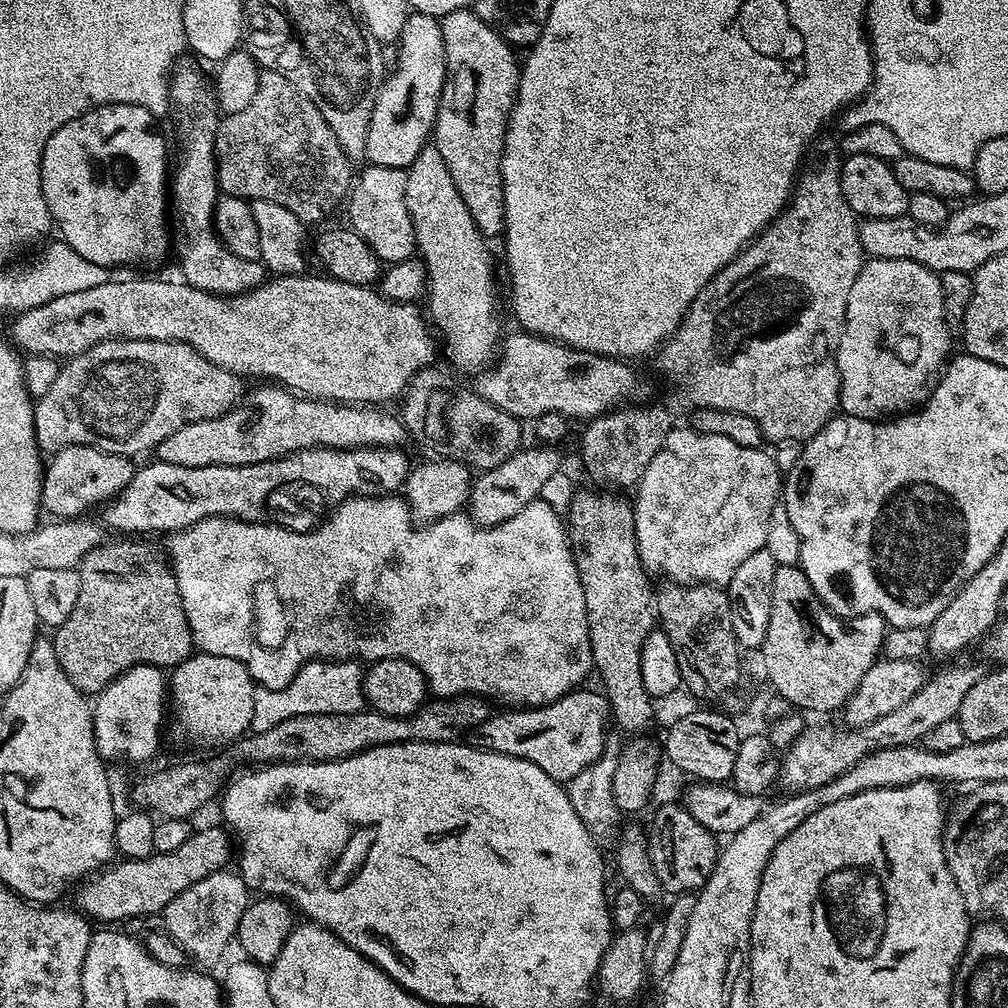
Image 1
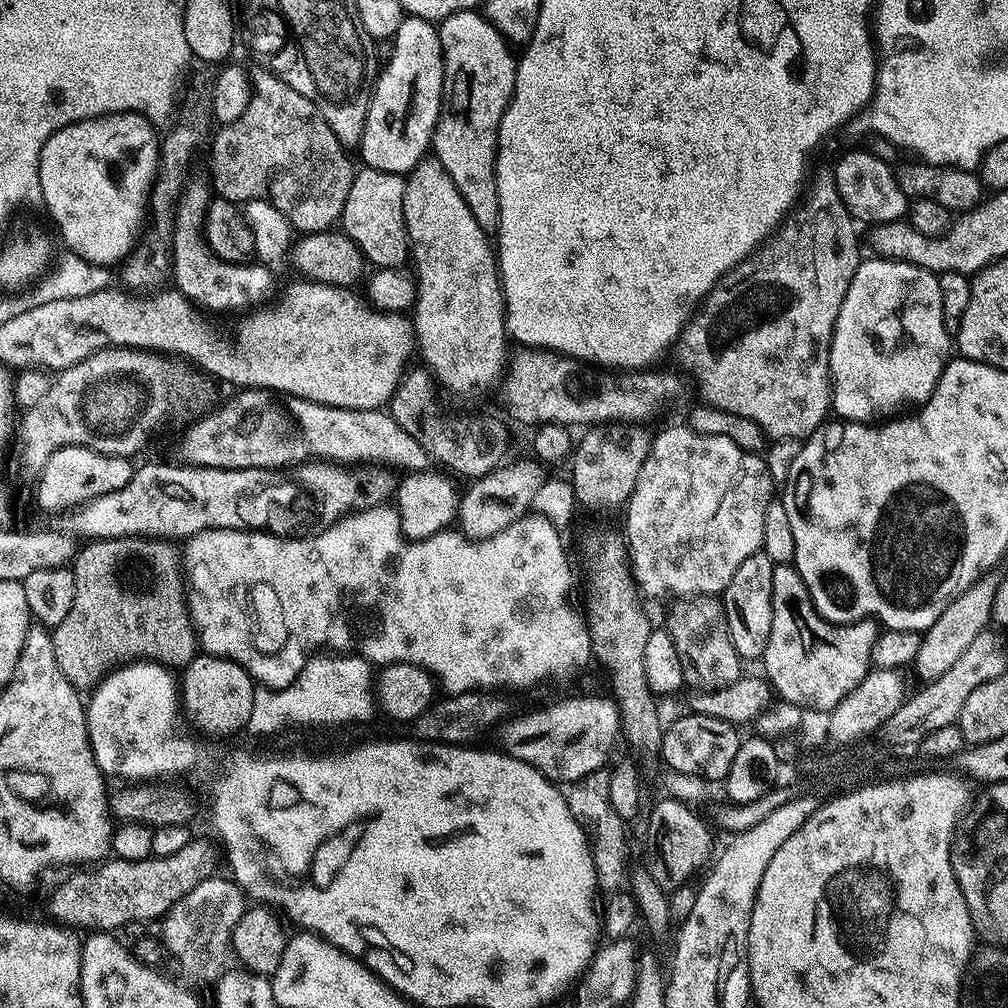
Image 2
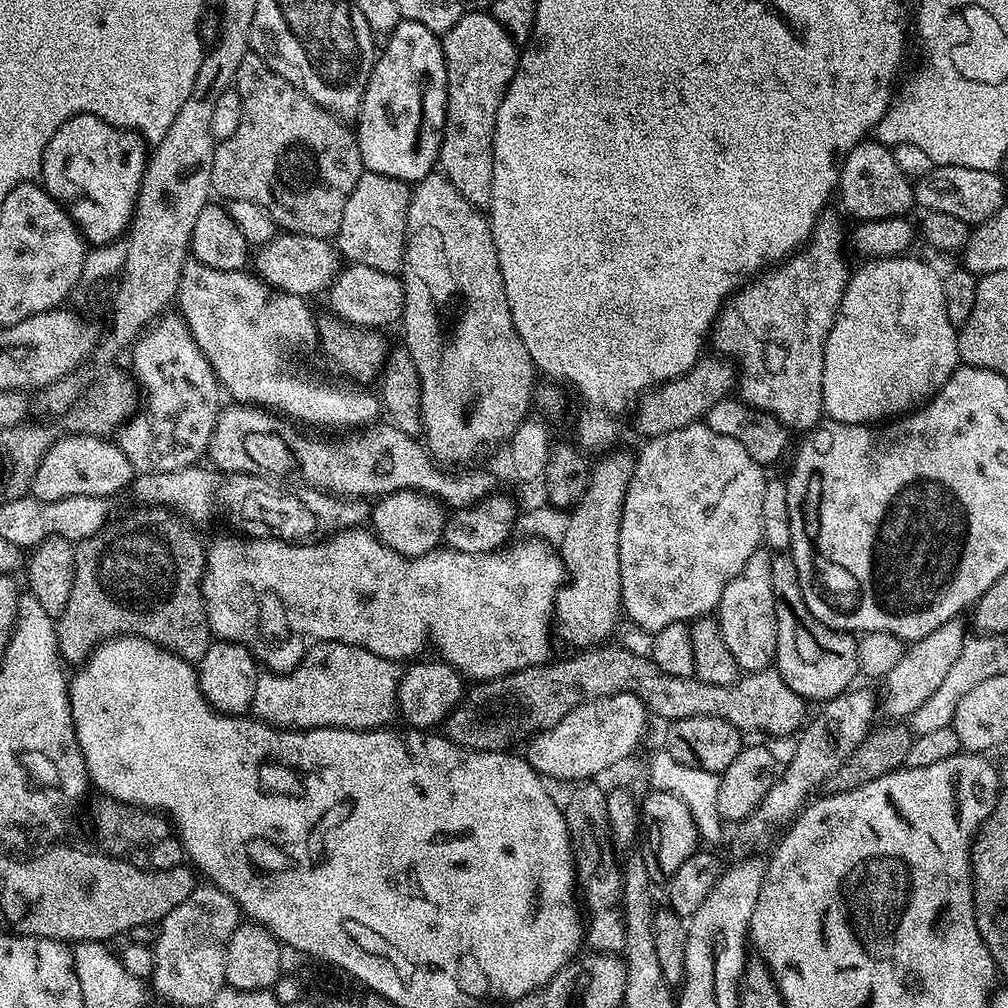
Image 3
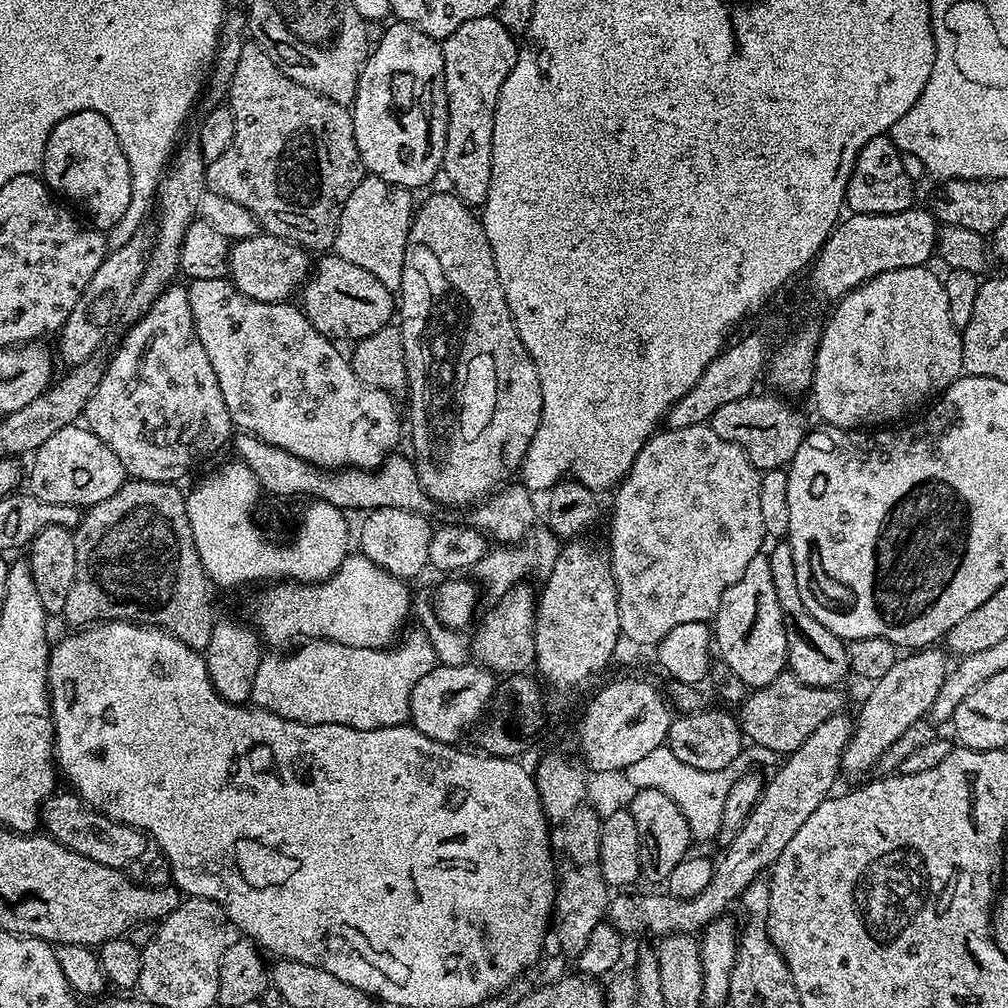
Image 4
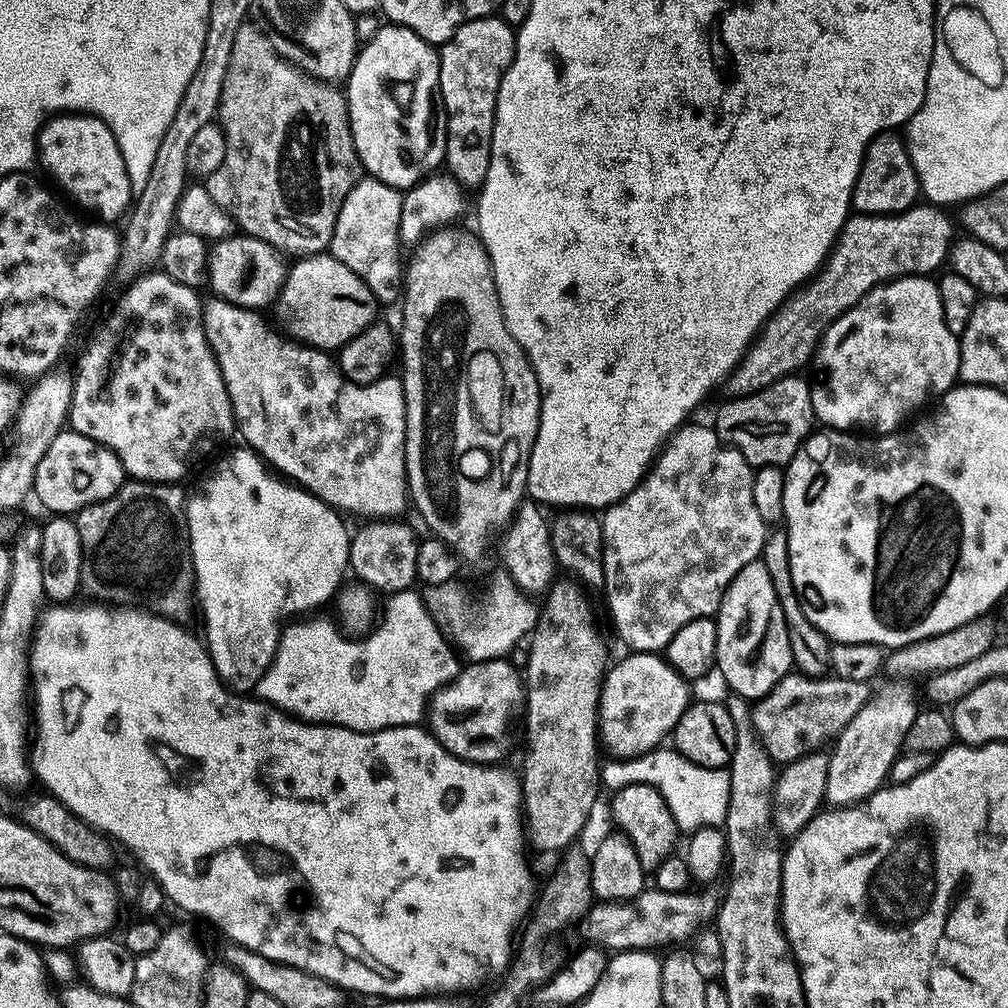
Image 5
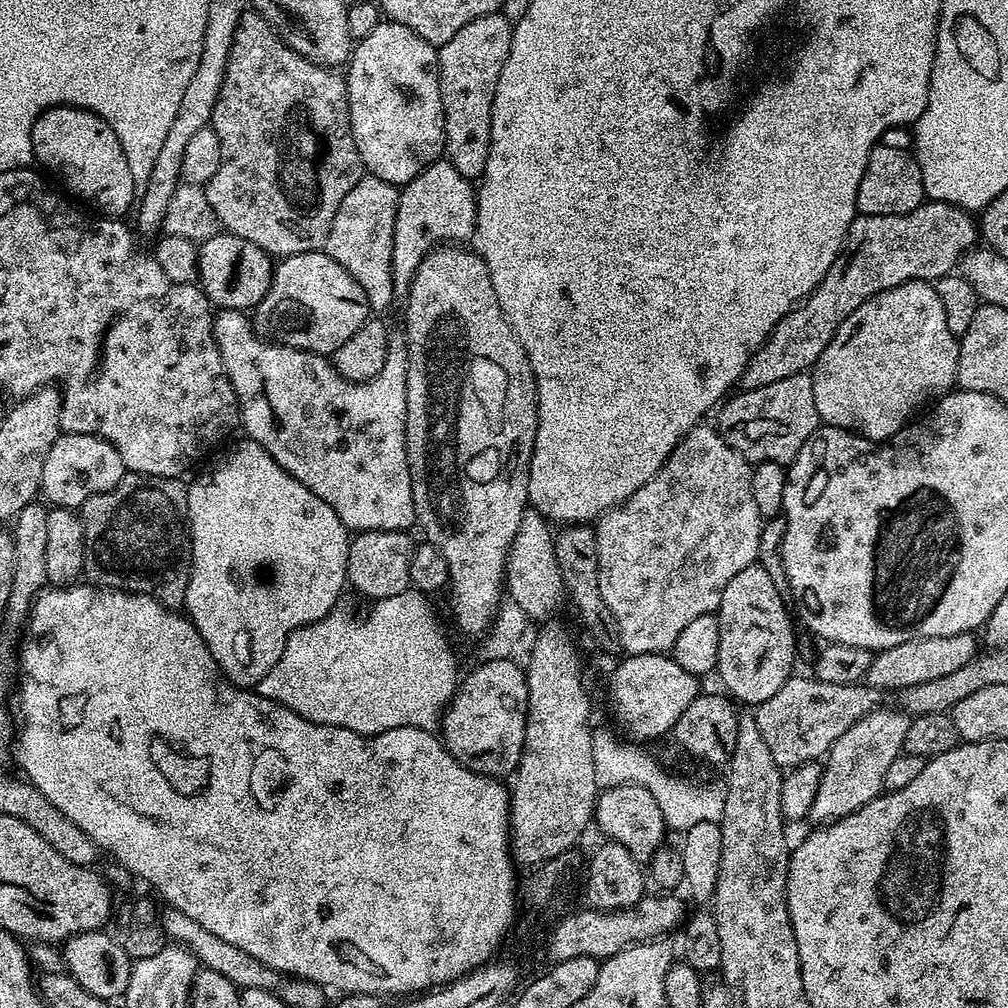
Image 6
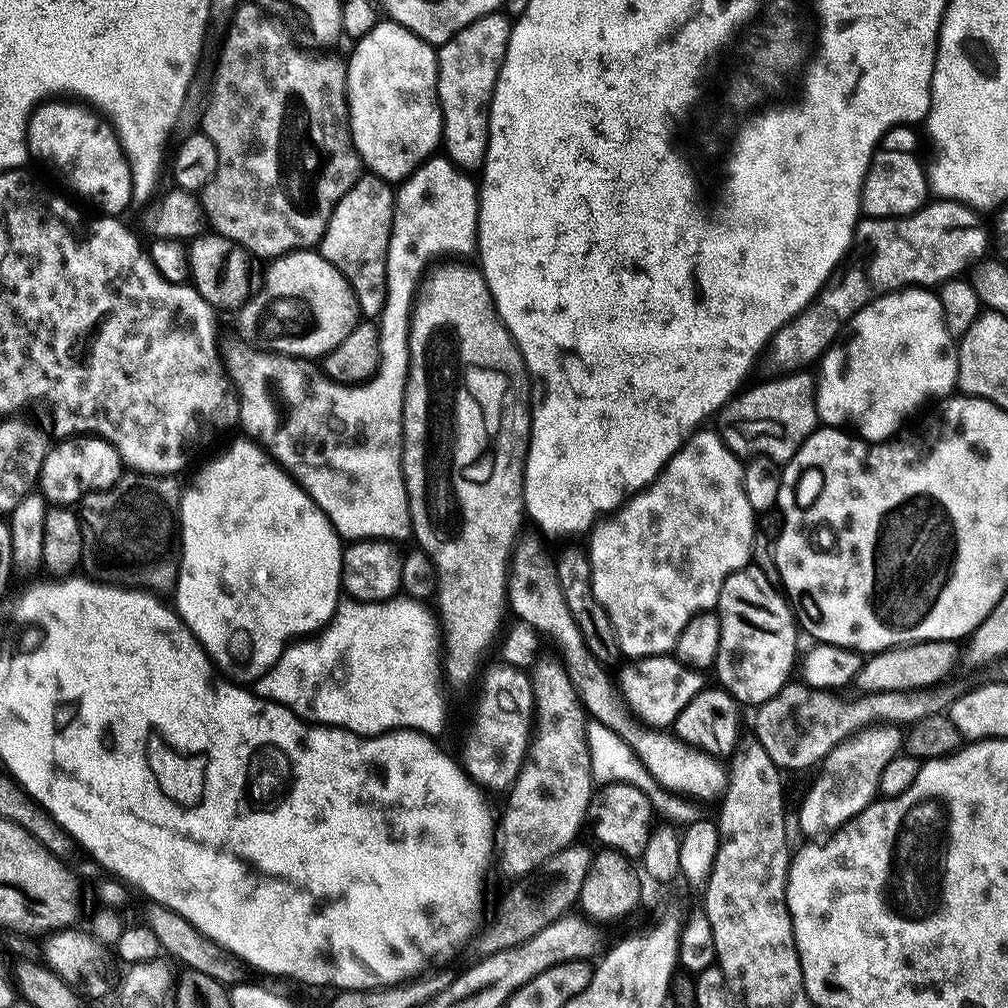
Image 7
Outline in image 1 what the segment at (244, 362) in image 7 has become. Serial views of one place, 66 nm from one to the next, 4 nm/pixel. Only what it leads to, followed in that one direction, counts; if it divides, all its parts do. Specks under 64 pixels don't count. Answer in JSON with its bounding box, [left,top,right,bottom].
[168,59,266,296]

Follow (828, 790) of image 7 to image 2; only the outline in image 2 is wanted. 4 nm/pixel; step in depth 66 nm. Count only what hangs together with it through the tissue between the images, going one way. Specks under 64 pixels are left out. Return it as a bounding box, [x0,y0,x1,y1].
[914,575,997,682]

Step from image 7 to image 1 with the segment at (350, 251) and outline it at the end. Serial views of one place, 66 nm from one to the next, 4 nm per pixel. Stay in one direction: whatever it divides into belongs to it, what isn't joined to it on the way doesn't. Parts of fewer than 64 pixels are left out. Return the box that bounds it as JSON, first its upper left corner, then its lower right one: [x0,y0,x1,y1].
[346,164,416,266]

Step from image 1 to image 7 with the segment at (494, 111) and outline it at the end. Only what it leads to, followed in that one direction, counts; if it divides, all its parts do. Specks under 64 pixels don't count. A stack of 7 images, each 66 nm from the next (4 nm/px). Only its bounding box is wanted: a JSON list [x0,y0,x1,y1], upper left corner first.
[436,12,513,170]

